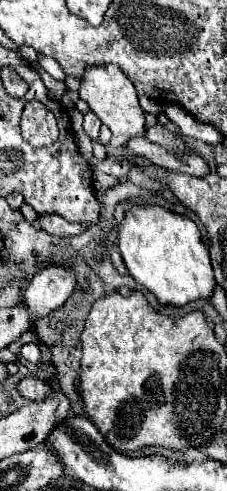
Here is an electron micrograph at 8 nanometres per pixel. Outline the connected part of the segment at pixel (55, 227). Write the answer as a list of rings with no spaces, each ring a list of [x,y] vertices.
[[[39,216],[39,228],[53,236],[75,236],[75,234],[81,234],[83,230],[87,230],[85,226],[67,222],[61,216]]]

